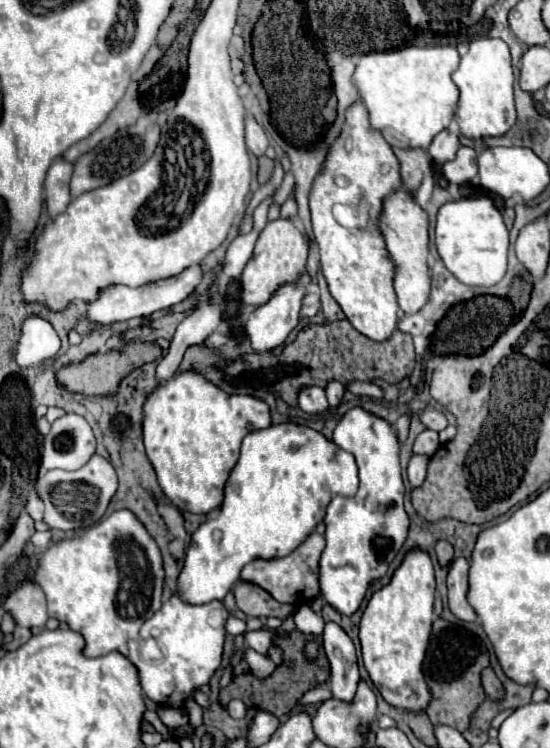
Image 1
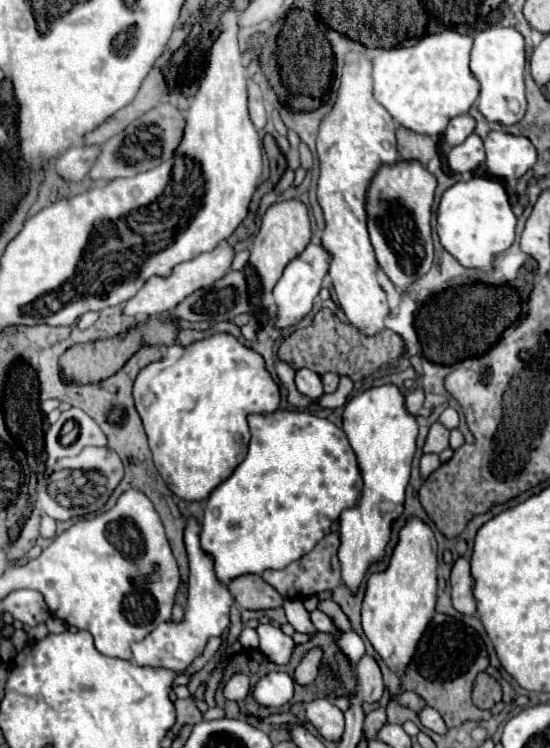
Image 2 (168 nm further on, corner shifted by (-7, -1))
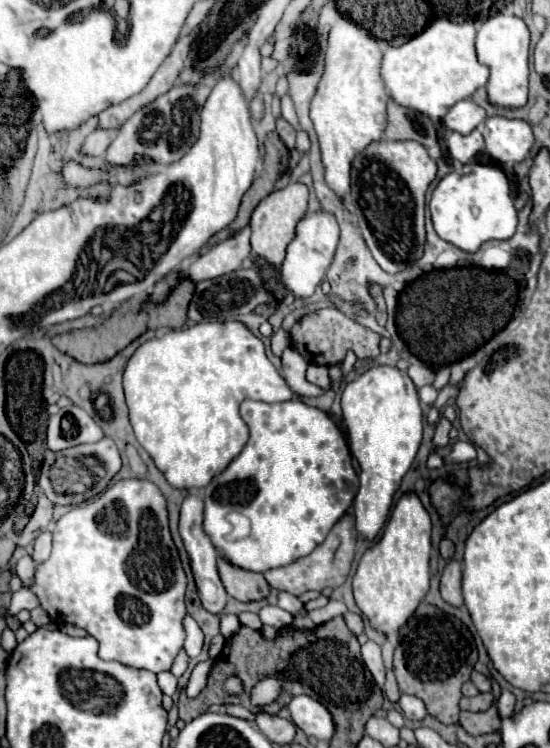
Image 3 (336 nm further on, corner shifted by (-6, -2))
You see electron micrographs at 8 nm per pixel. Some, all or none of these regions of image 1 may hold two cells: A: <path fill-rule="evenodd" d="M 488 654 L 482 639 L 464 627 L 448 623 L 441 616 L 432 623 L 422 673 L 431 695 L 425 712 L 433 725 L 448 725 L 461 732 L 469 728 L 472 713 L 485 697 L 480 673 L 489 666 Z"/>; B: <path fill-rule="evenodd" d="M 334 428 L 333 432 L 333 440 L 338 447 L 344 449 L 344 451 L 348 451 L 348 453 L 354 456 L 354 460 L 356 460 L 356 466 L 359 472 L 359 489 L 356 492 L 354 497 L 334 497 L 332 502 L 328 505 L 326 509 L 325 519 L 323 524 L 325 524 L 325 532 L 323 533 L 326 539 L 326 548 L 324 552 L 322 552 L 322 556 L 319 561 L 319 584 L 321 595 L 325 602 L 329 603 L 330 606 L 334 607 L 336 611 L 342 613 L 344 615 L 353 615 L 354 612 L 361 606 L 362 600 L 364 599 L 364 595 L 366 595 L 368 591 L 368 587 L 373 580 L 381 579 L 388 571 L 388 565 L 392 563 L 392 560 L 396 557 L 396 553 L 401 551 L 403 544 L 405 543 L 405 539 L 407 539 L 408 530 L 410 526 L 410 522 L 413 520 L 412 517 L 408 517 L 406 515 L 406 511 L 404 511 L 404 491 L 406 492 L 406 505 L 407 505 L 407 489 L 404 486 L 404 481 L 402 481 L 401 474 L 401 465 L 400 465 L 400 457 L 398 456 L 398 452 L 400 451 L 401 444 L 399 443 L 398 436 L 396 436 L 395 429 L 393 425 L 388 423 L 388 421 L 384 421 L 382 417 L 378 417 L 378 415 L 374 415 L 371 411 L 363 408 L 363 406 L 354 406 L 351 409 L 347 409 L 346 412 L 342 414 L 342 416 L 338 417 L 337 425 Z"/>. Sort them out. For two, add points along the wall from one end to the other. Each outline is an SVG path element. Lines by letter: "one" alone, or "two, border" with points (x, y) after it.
A: one
B: one

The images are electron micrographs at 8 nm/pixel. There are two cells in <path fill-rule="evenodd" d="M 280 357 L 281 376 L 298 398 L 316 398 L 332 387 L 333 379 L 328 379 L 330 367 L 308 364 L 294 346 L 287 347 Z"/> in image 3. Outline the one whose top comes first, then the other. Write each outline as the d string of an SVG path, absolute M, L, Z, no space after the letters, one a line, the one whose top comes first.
M294 346L287 347L280 357L282 360L281 376L286 380L287 385L292 388L292 391L297 393L298 398L316 398L325 393L322 387L317 387L317 385L306 380L306 371L309 364Z
M309 364L306 371L306 380L308 382L322 387L325 391L332 387L333 379L328 379L328 371L331 371L330 367Z

